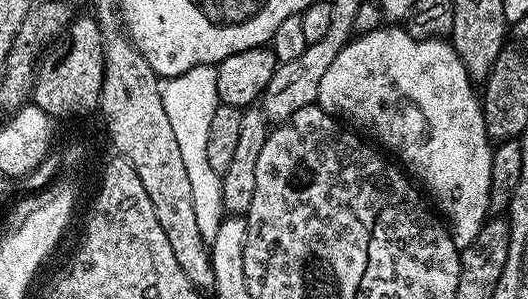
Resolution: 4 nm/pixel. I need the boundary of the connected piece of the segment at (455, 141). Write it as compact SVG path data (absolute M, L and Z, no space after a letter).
M378 26L358 34L345 44L319 81L316 106L334 119L344 121L350 128L360 129L366 136L374 135L378 139L376 142L424 188L427 195L429 190L428 198L435 207L437 202L436 210L442 216L449 215L447 226L457 248L467 248L481 236L485 220L491 215L489 194L494 144L484 124L482 96L478 88L477 91L473 88L475 80L449 41L444 38L426 39L423 43L425 51L408 51L405 46L410 45L411 38L406 28L385 26L389 27Z

